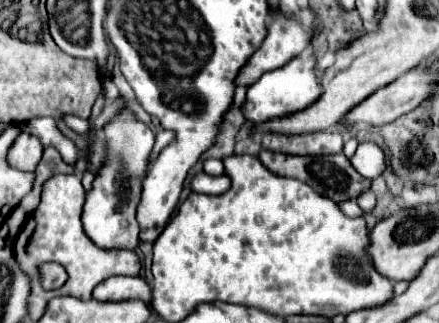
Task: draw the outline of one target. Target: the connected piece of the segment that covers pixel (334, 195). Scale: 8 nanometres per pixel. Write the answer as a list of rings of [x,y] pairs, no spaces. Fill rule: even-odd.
[[[263,150],[259,152],[259,160],[275,174],[297,178],[301,182],[307,182],[315,192],[329,196],[335,202],[343,202],[349,198],[357,198],[365,188],[371,186],[369,180],[361,178],[359,172],[351,166],[351,162],[343,154],[325,154],[325,156],[293,156],[293,154],[281,154]]]

